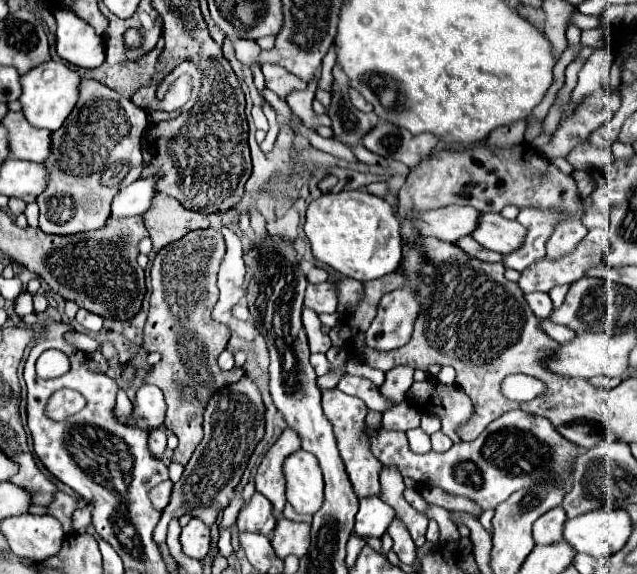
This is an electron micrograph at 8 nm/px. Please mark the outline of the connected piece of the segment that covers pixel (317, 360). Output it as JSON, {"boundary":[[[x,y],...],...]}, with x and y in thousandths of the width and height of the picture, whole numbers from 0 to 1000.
{"boundary":[[[507,615],[488,618],[488,636],[491,636],[491,643],[495,643],[498,657],[504,657],[504,653],[513,653],[513,650],[520,646],[520,632],[513,629],[513,622],[510,622]]]}

